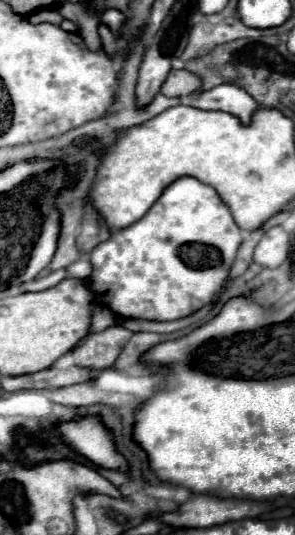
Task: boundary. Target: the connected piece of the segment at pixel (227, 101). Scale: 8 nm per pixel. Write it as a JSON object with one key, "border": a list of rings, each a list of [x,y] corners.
{"border":[[[221,84],[221,86],[215,86],[213,90],[195,94],[191,106],[201,108],[201,110],[227,112],[227,114],[239,118],[239,122],[243,122],[243,124],[249,124],[255,110],[261,108],[243,88],[239,88],[235,84]]]}

